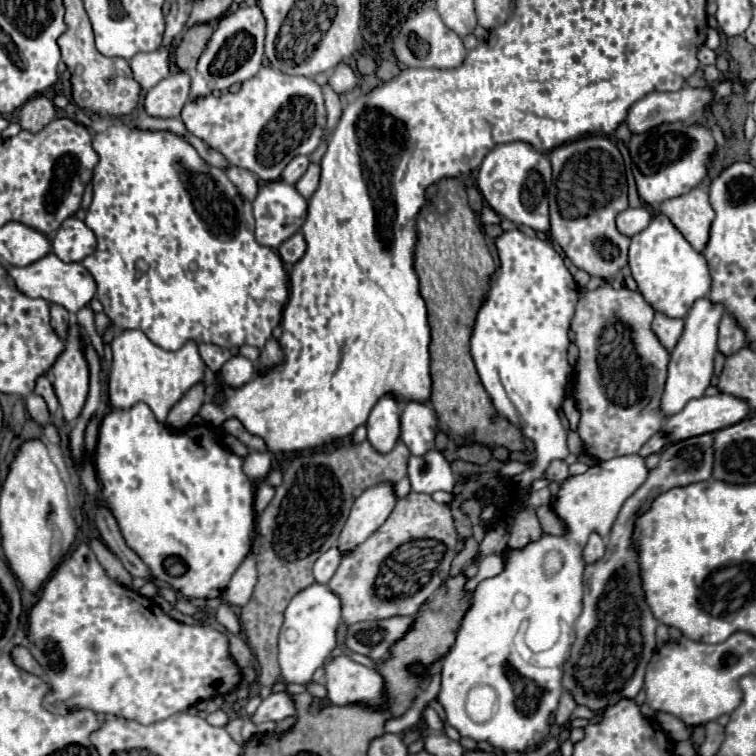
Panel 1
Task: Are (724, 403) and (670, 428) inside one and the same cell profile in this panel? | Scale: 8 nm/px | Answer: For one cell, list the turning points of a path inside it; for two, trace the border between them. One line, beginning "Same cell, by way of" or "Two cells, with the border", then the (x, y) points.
Same cell, by way of (682, 417), (670, 426)

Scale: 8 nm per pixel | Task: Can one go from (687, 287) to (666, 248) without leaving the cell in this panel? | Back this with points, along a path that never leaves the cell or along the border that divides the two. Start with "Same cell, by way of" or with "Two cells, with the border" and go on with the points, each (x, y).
Same cell, by way of (690, 277), (683, 265)

